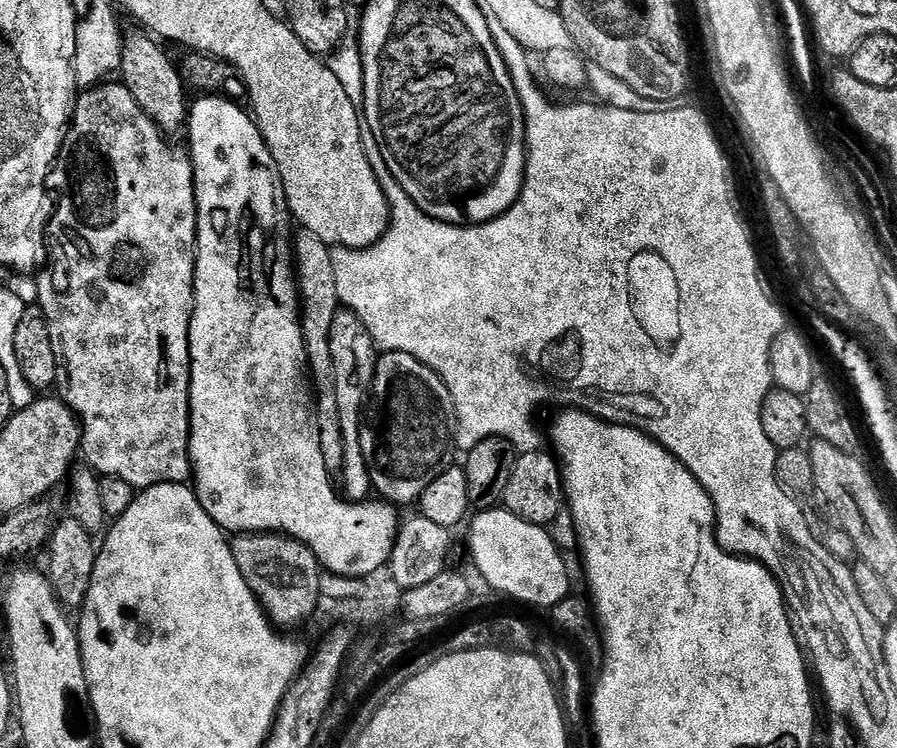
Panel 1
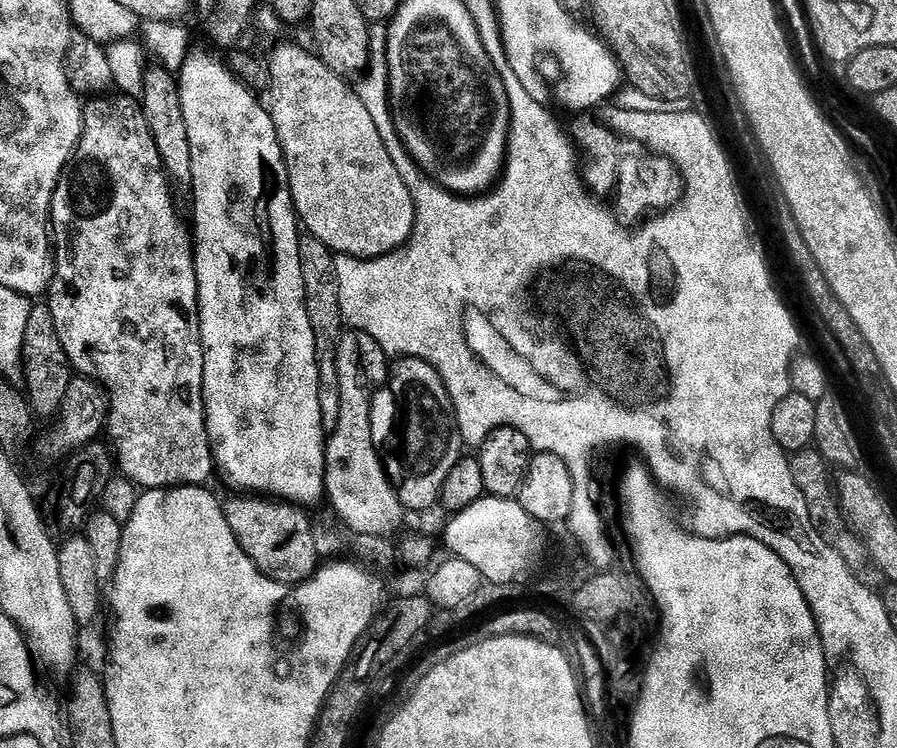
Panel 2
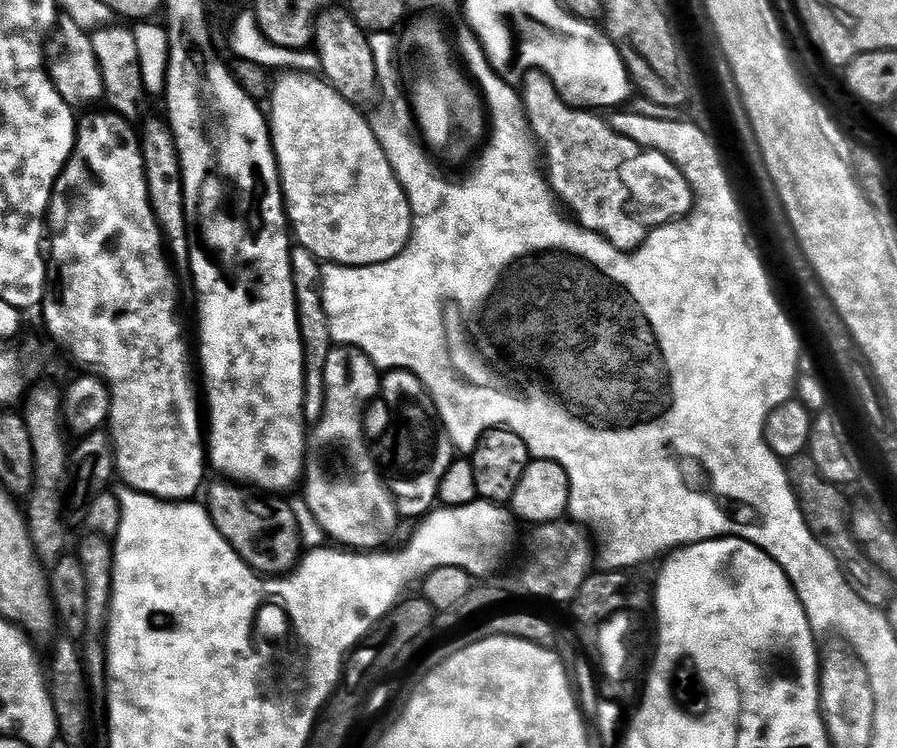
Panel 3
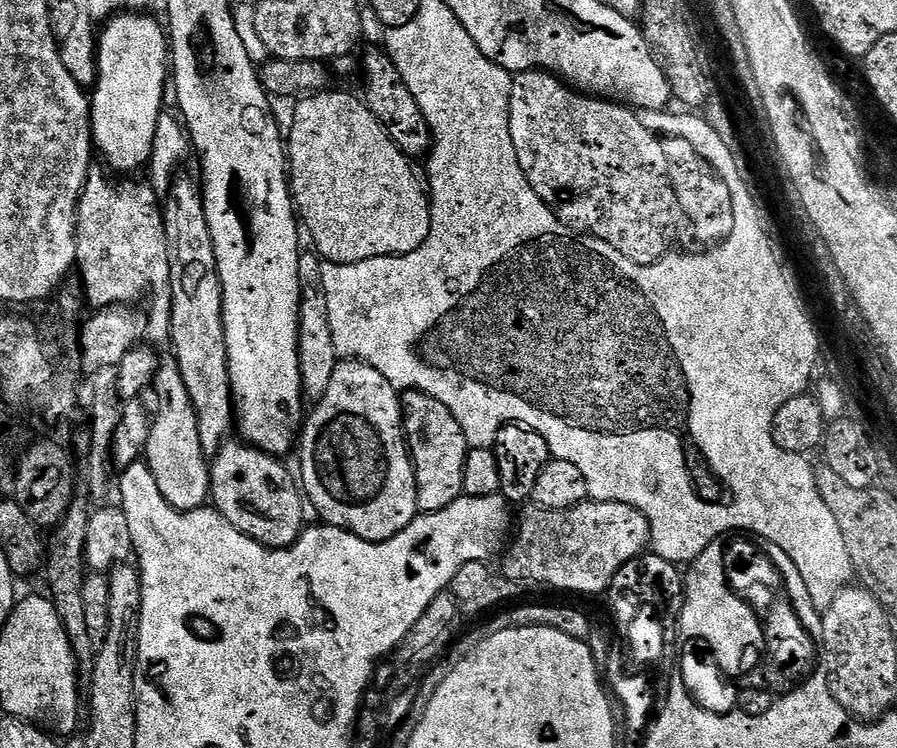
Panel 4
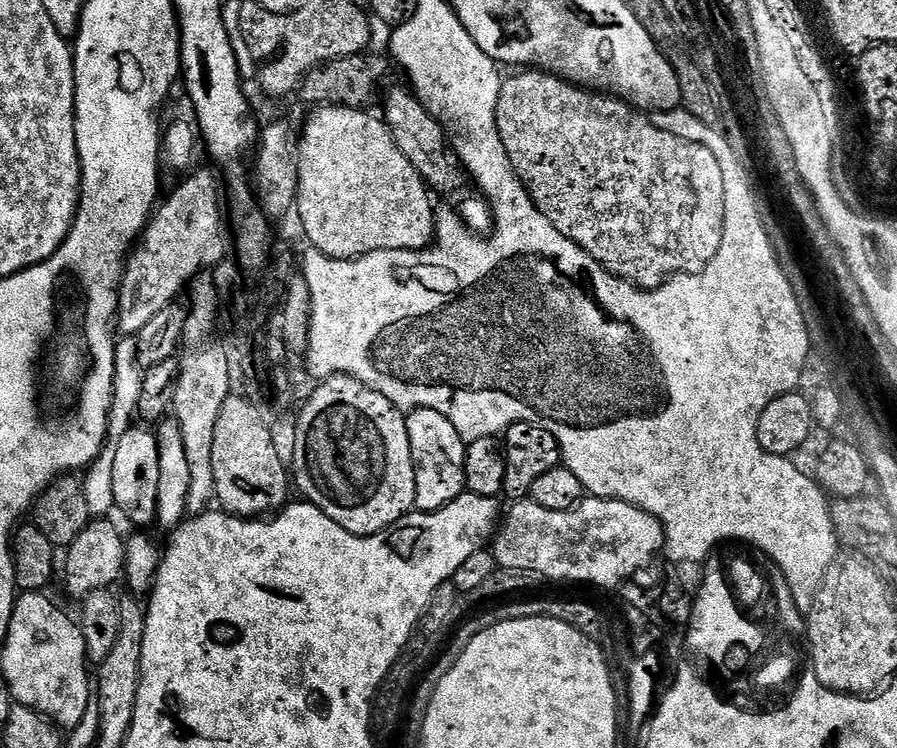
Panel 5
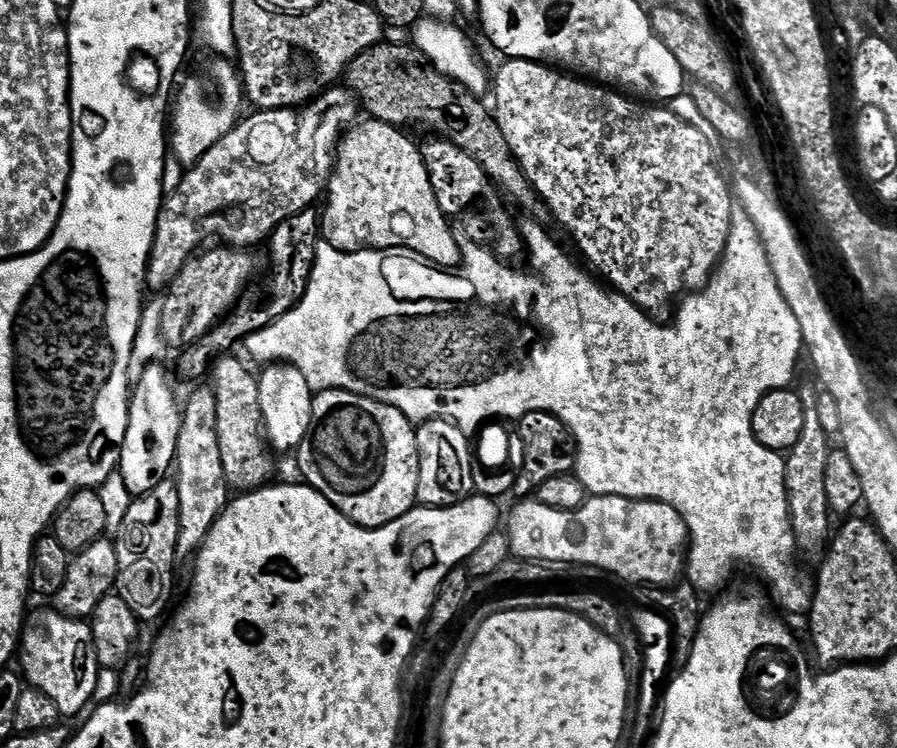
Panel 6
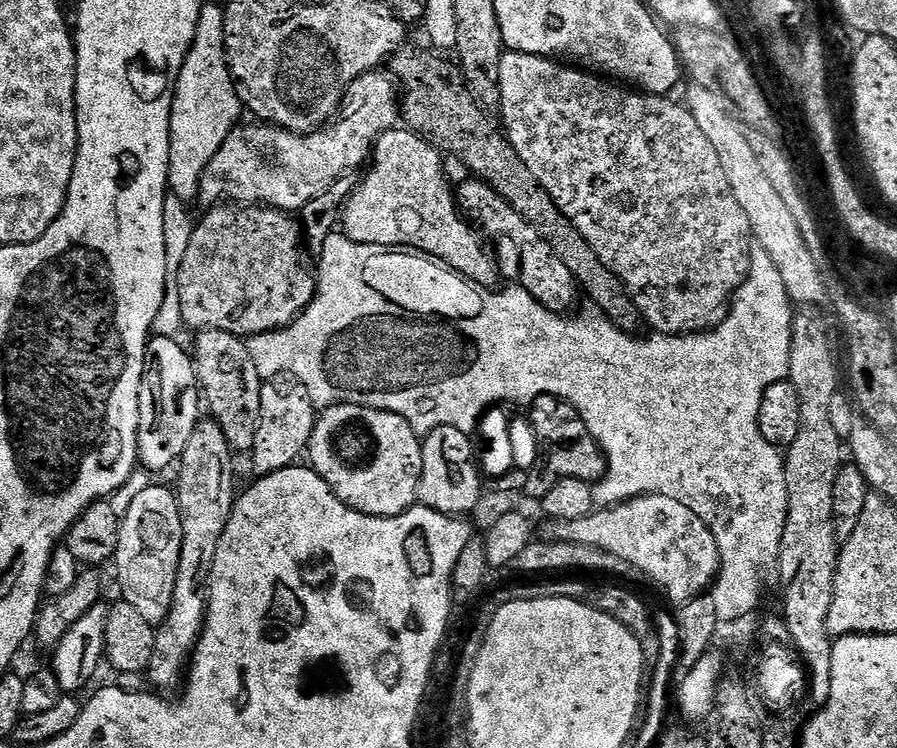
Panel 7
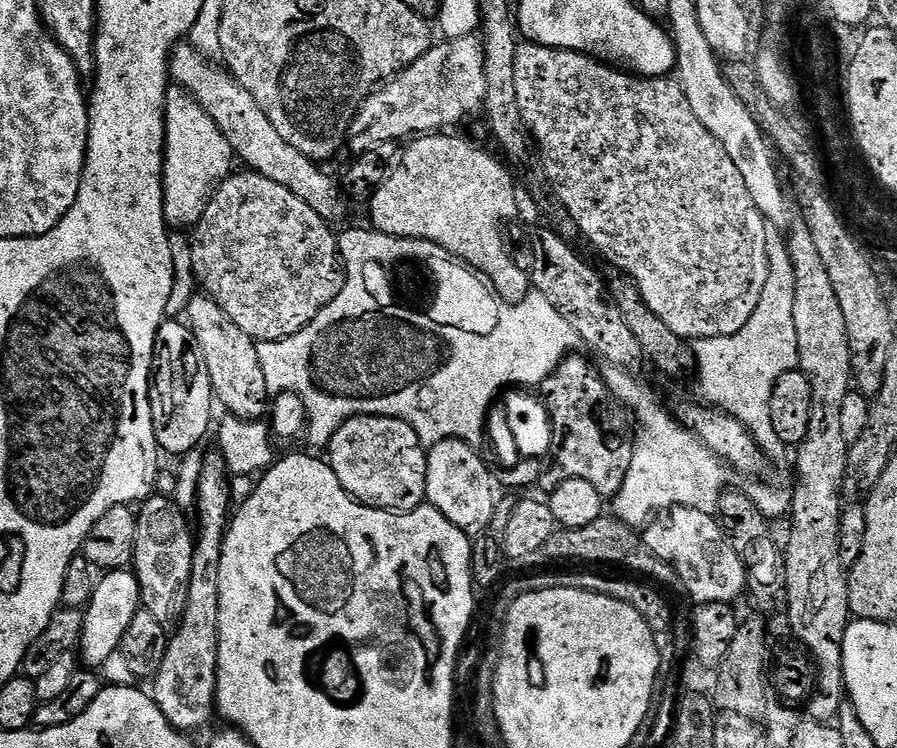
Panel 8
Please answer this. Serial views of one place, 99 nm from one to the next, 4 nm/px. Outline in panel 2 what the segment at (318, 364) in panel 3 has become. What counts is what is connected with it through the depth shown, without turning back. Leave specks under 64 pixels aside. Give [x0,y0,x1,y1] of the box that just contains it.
[299,235,344,435]

